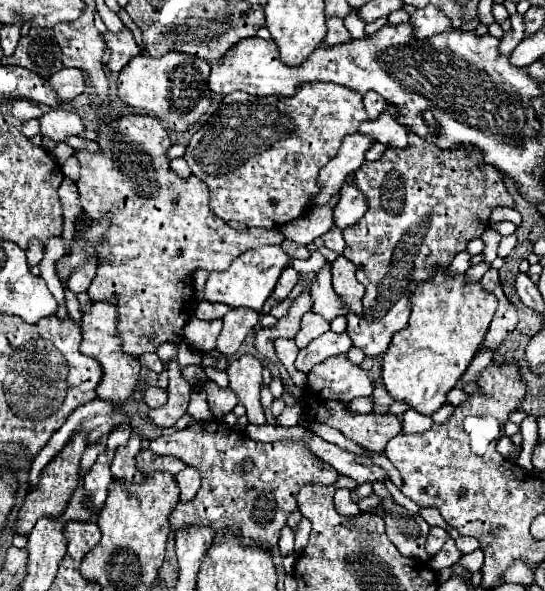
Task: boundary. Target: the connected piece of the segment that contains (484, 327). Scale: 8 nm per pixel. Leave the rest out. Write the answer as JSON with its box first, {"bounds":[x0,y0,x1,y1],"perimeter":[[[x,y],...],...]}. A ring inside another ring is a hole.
{"bounds":[382,266,496,414],"perimeter":[[[436,266],[426,280],[418,282],[414,294],[408,296],[410,298],[410,326],[392,336],[392,342],[382,358],[382,380],[390,396],[394,400],[406,402],[410,408],[422,414],[432,414],[444,406],[446,394],[456,386],[460,376],[470,366],[472,358],[476,356],[488,332],[492,316],[496,312],[496,296],[488,292],[480,282],[466,282],[464,278],[466,274],[448,276],[448,268]]]}

